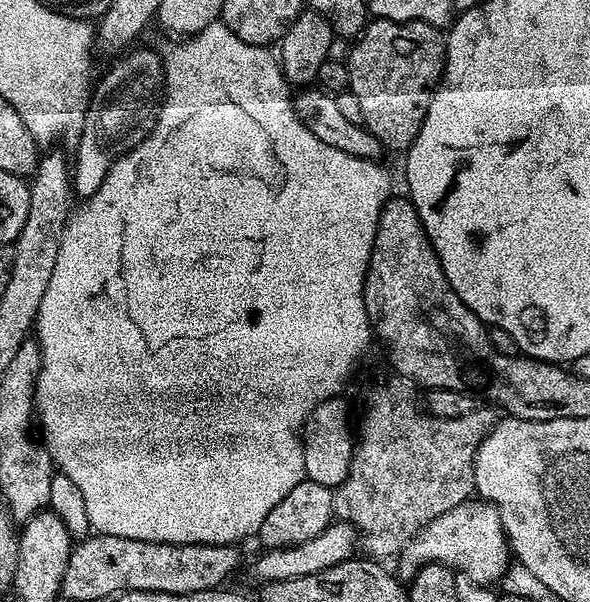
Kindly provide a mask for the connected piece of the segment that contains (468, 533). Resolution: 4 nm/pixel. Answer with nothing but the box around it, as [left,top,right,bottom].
[396,498,512,586]

